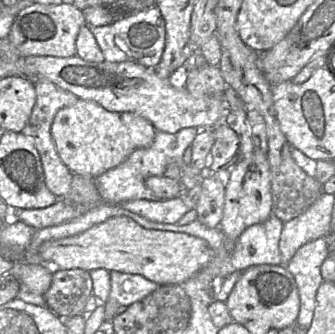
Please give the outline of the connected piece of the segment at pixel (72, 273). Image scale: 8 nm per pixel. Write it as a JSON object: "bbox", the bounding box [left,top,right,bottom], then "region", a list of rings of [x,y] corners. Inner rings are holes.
{"bbox":[43,269,92,318],"region":[[[83,269],[58,270],[53,273],[52,283],[43,295],[47,307],[60,318],[82,315],[88,298],[92,295],[90,273]]]}

